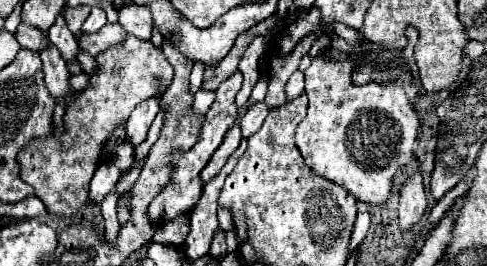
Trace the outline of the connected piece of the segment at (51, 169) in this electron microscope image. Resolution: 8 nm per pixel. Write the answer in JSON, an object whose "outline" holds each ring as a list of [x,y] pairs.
{"outline":[[[127,35],[121,47],[113,47],[95,57],[97,69],[89,75],[89,85],[79,91],[67,105],[63,115],[63,133],[51,129],[47,137],[31,139],[19,153],[21,181],[33,187],[49,215],[75,217],[89,201],[89,183],[101,161],[109,161],[103,155],[105,141],[113,135],[115,127],[123,125],[131,111],[145,99],[163,95],[173,81],[173,67],[165,59],[163,49],[151,41],[135,39]]]}

